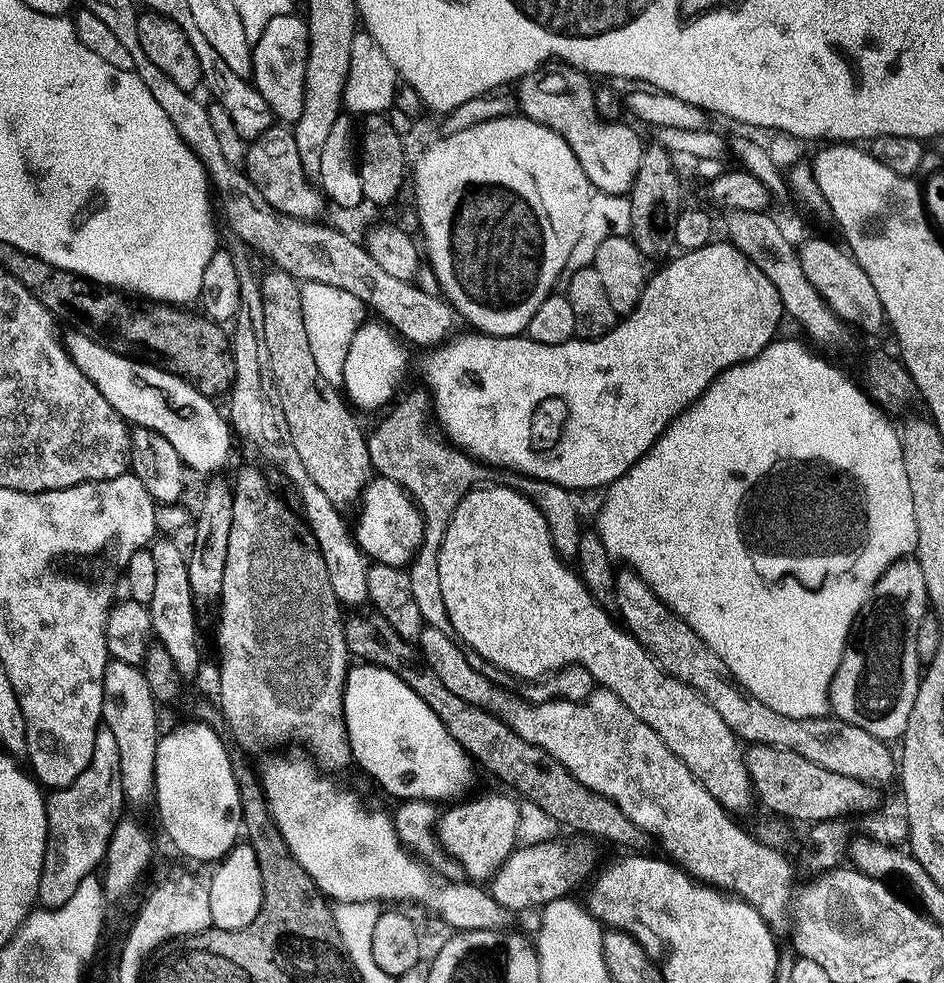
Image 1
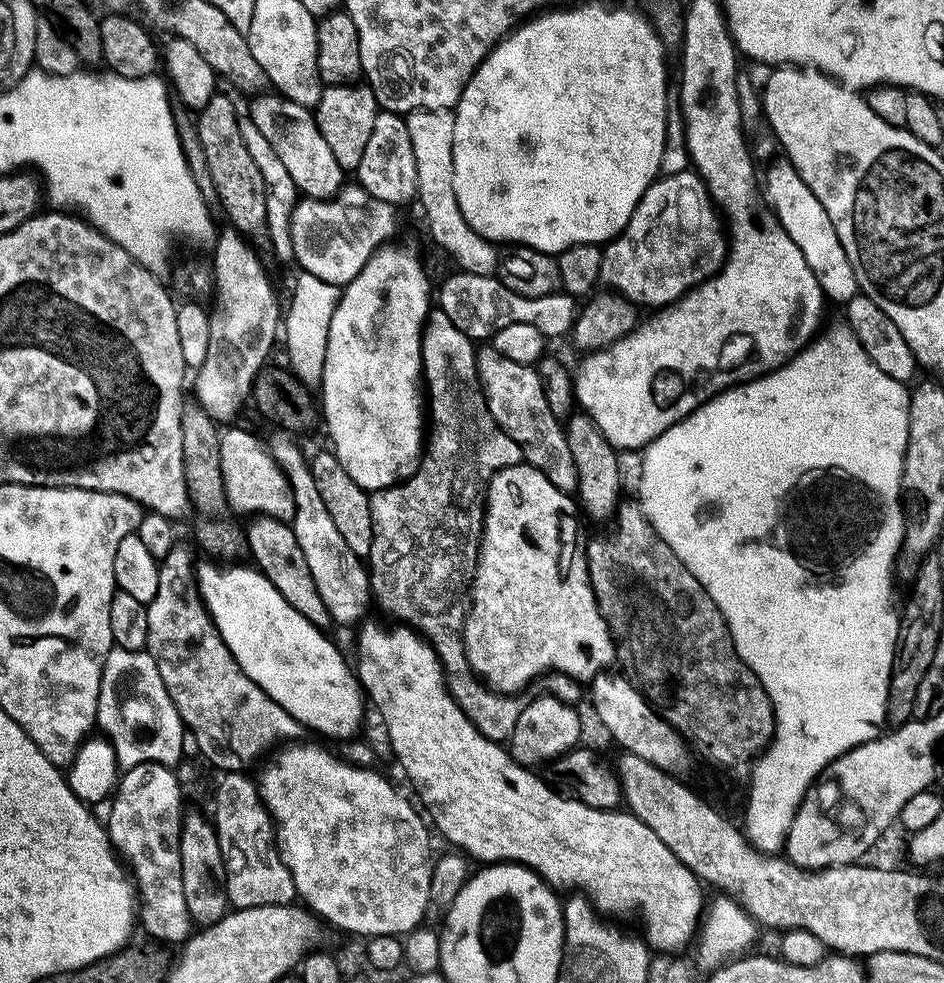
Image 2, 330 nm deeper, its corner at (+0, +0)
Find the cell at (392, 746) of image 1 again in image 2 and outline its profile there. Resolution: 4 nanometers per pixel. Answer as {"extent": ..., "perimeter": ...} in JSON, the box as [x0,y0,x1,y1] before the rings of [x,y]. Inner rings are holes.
{"extent":[198,564,366,741],"perimeter":[[[212,564],[199,565],[198,584],[202,603],[212,618],[222,642],[230,650],[236,664],[259,686],[286,714],[290,714],[305,729],[313,728],[324,736],[337,736],[347,741],[360,728],[360,719],[364,716],[366,696],[360,687],[360,681],[351,663],[344,661],[336,644],[315,624],[302,618],[282,594],[264,577],[263,572],[255,566],[249,568],[215,568]]]}

